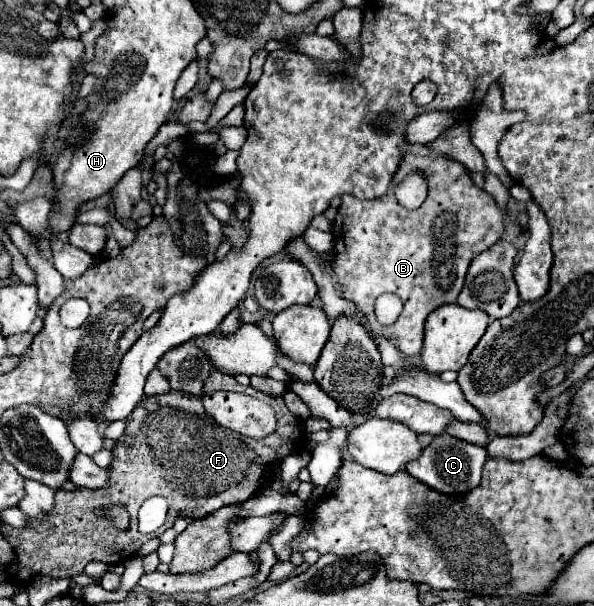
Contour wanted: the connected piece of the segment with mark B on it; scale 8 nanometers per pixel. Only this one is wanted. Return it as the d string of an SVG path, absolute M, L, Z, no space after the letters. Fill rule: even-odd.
M405 144L405 156L397 172L393 174L389 192L385 192L385 196L375 198L375 200L359 200L349 194L341 196L341 206L333 220L333 244L335 246L333 246L331 268L333 268L333 274L337 276L341 294L347 296L347 300L353 300L361 308L361 312L365 312L365 316L369 318L375 316L373 302L379 294L393 292L403 300L403 312L393 326L385 328L375 322L373 328L375 332L381 332L381 336L389 336L395 348L399 348L405 356L417 356L421 352L425 318L435 308L457 302L457 296L463 288L463 280L465 280L471 260L483 250L491 248L501 238L503 222L505 222L505 212L495 204L491 194L487 194L485 190L473 184L469 170L461 162L449 156L437 154L421 144ZM415 170L425 174L429 182L429 196L421 208L407 210L399 206L393 192L397 184Z

